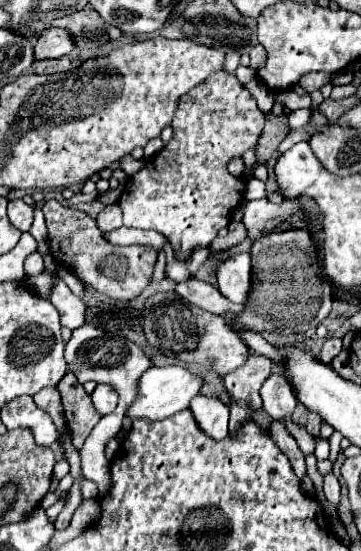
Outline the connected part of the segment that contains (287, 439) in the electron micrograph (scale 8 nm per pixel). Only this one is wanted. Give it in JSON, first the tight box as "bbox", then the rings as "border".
{"bbox":[270,420,306,482],"border":[[[282,420],[272,422],[272,426],[270,426],[270,434],[272,434],[272,438],[276,440],[278,448],[286,454],[286,458],[288,458],[290,464],[292,464],[294,474],[296,474],[298,480],[302,482],[304,476],[306,476],[306,464],[304,464],[304,454],[302,454],[298,442],[296,442],[296,440],[292,438],[292,434],[286,430],[286,426],[284,426]]]}

